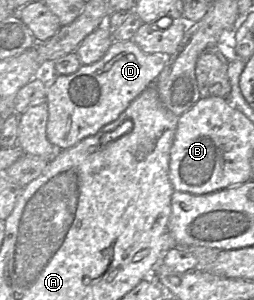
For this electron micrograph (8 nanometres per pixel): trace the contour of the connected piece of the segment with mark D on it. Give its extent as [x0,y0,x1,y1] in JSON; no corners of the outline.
[45,40,170,152]

